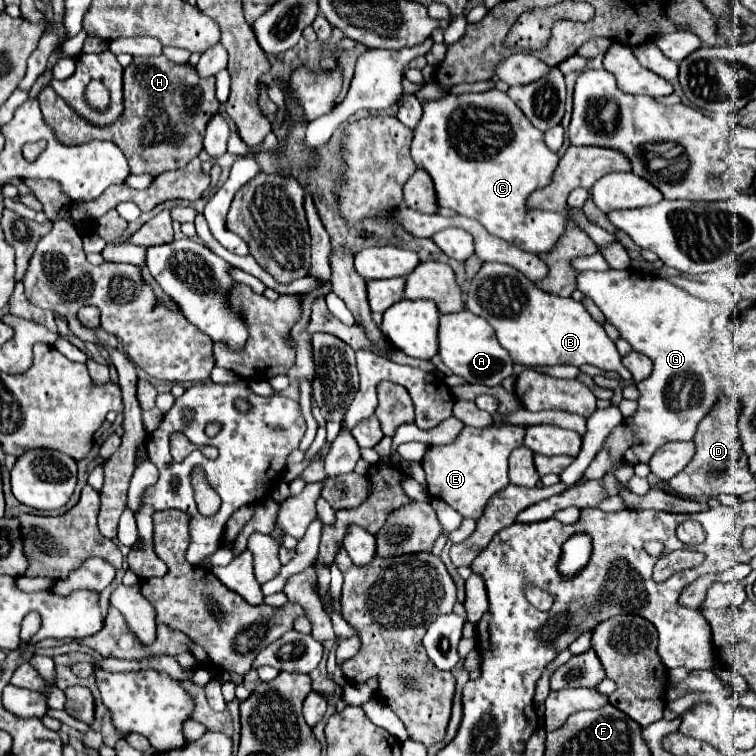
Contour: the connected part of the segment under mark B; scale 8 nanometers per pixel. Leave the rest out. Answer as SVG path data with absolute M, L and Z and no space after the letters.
M486 262L470 282L470 290L466 292L466 308L488 320L488 324L496 330L500 346L508 350L514 362L526 366L594 364L602 370L618 372L624 380L632 378L622 364L616 344L580 302L540 290L512 266Z

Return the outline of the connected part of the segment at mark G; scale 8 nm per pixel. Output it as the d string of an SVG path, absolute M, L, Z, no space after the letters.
M586 270L580 272L576 278L578 290L592 298L596 306L602 310L608 322L612 322L620 336L626 338L632 346L632 350L646 354L654 362L654 370L644 382L636 382L636 388L640 392L638 398L638 410L624 418L612 434L604 440L602 450L610 452L612 468L606 474L614 474L620 466L636 466L640 462L648 462L652 454L666 442L672 440L692 440L696 434L698 422L712 410L712 406L718 402L718 388L720 380L710 374L706 364L706 350L710 348L712 338L712 318L714 318L714 306L688 294L686 290L674 286L672 282L640 272L640 270L606 270L606 272L594 272Z

